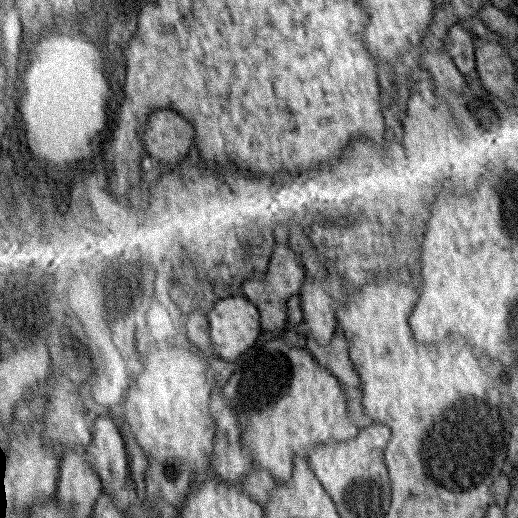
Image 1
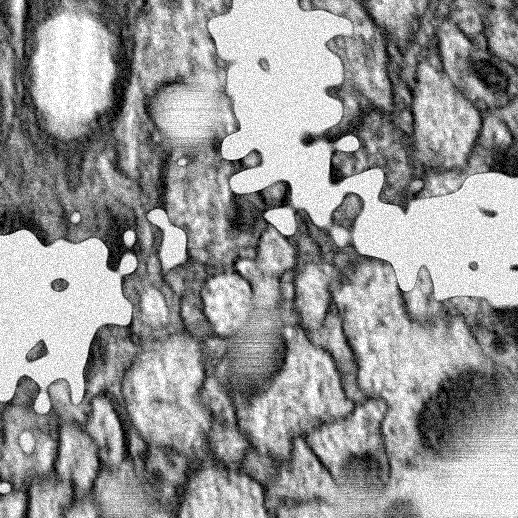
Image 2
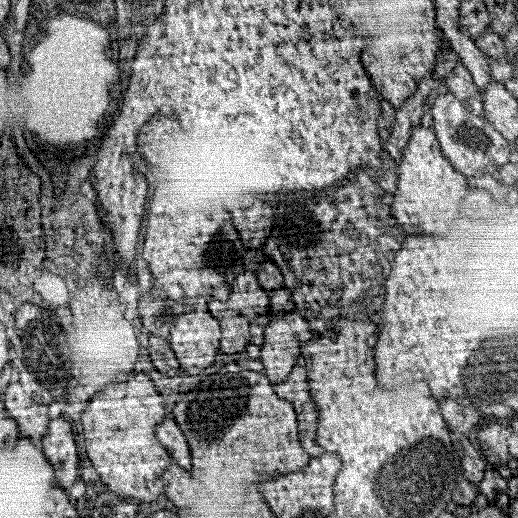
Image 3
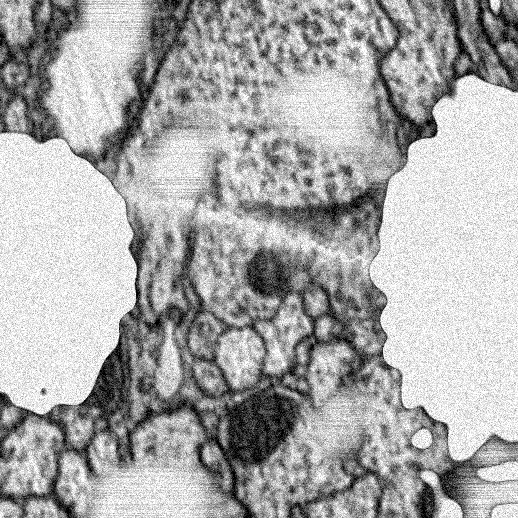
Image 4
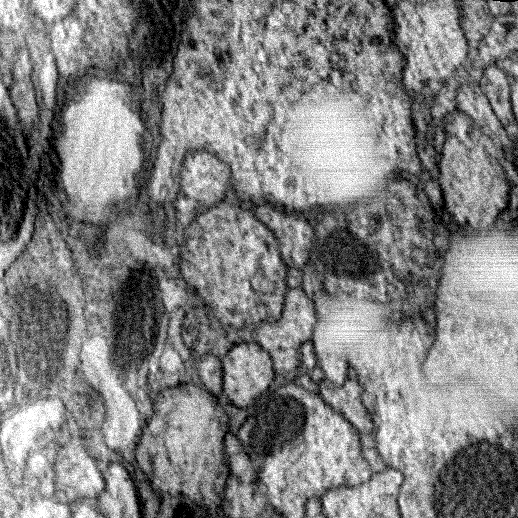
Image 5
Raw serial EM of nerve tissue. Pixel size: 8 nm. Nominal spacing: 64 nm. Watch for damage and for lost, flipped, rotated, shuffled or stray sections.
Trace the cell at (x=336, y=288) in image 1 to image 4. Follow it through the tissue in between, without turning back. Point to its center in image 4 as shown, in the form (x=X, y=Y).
(x=329, y=362)

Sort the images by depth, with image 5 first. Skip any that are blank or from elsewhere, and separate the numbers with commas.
5, 1, 2, 3, 4

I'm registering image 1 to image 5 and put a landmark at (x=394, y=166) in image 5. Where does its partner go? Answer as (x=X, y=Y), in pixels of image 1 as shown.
(x=358, y=125)

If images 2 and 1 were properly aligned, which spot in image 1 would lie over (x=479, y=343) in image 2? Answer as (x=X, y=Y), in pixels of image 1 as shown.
(x=484, y=374)

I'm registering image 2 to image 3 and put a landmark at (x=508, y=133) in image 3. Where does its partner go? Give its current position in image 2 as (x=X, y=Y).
(x=516, y=63)

